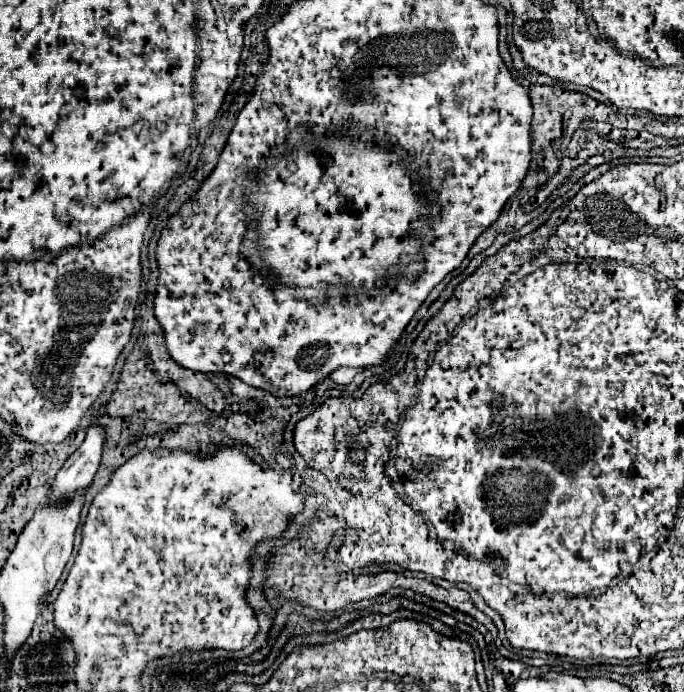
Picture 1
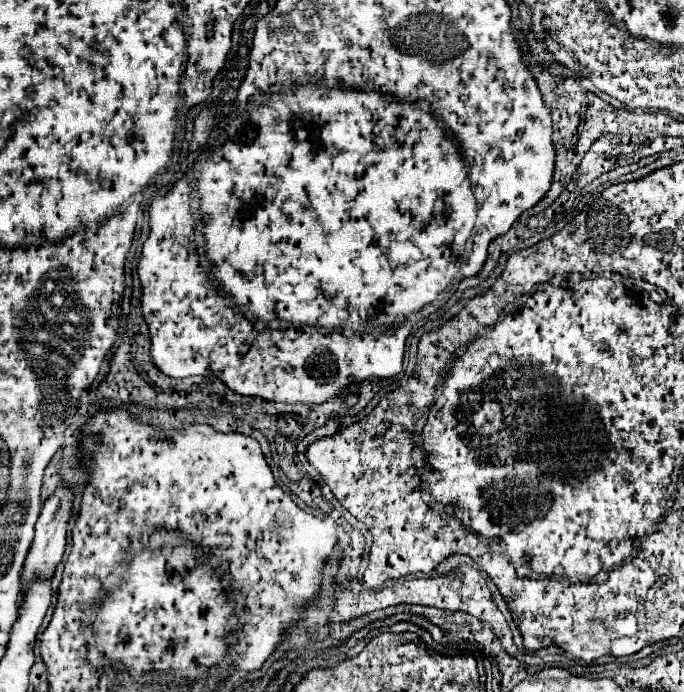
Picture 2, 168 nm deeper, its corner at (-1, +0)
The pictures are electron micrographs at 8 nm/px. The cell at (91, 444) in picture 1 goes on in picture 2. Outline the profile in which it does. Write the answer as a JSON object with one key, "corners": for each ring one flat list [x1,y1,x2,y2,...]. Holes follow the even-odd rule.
{"corners":[[57,486,57,490,45,500,39,520,35,524,35,538,33,544,29,548,27,560,25,560,25,568,23,568,23,584,29,580,37,580,37,578,49,578,57,564,63,558,65,552,65,544,67,544,67,526,71,520,71,512,73,512,73,486]]}

